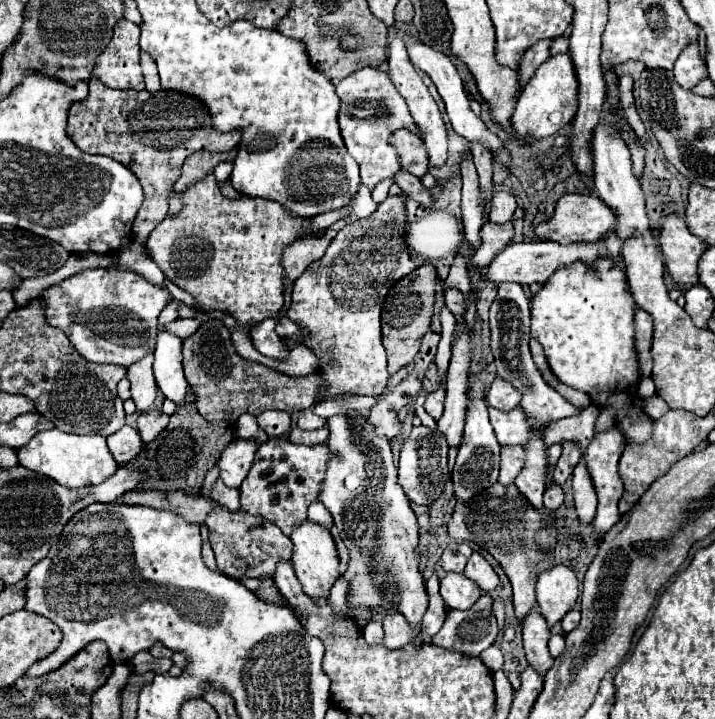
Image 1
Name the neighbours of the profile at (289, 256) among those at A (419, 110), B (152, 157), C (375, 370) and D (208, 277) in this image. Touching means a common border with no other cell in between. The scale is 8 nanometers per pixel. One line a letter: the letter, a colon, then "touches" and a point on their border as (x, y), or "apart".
A: apart
B: apart
C: touches (323, 254)
D: touches (282, 253)

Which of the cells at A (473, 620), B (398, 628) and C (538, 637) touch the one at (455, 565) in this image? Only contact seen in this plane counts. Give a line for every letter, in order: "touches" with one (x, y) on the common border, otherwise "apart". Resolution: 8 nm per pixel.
A: apart
B: apart
C: apart

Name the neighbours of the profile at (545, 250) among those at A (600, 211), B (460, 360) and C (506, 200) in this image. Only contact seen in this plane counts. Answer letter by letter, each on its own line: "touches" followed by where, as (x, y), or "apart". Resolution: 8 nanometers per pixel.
A: touches (573, 243)
B: apart
C: apart

